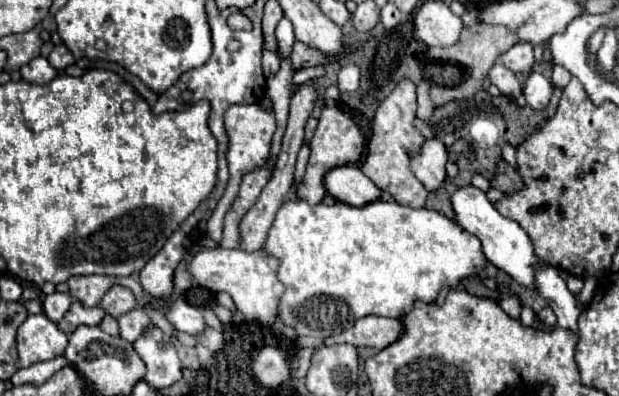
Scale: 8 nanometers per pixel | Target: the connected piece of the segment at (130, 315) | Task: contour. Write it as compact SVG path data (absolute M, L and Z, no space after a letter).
M140 307L128 311L126 315L120 315L116 321L120 325L120 337L126 339L126 341L130 341L130 343L136 341L142 335L142 331L150 325L148 315Z

